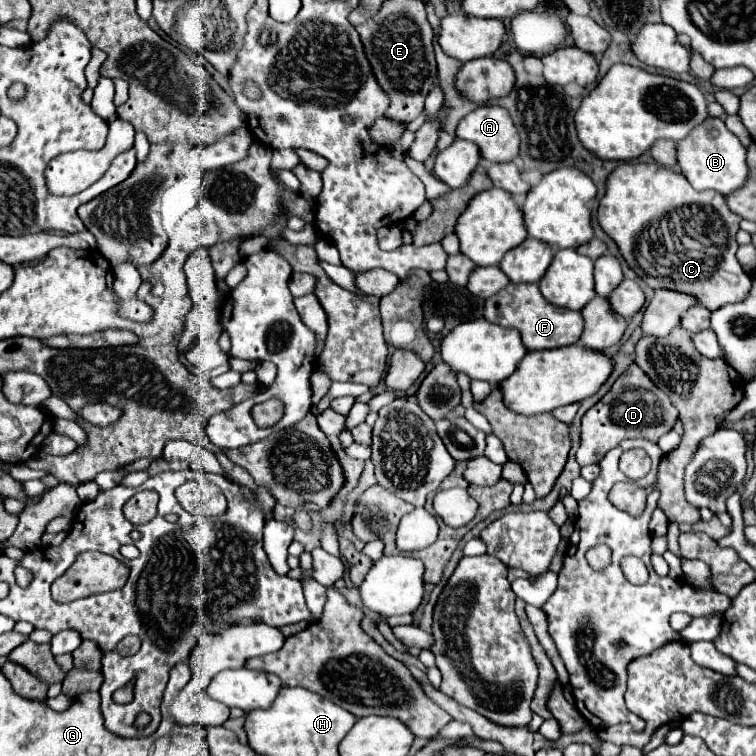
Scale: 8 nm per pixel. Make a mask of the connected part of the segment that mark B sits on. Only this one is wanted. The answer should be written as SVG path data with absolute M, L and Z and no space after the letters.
M707 117L687 137L677 141L675 149L677 149L677 165L681 167L681 173L697 191L717 189L723 195L727 195L737 187L741 187L747 177L747 165L745 165L747 149L739 143L739 139L733 133L727 131L723 119L719 117Z

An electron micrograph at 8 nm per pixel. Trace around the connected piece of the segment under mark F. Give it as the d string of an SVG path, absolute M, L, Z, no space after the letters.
M509 283L503 291L489 297L483 305L483 317L495 325L517 329L521 333L521 341L527 351L555 349L573 345L579 341L583 331L583 317L579 311L567 311L563 307L551 307L541 295L537 283Z

